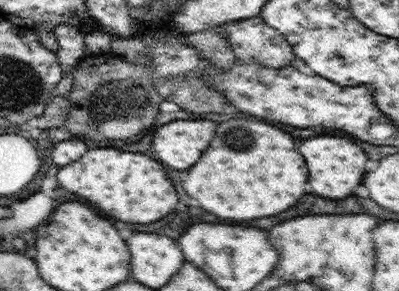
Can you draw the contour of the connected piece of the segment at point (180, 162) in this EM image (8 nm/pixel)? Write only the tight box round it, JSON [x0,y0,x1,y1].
[152,120,214,170]

